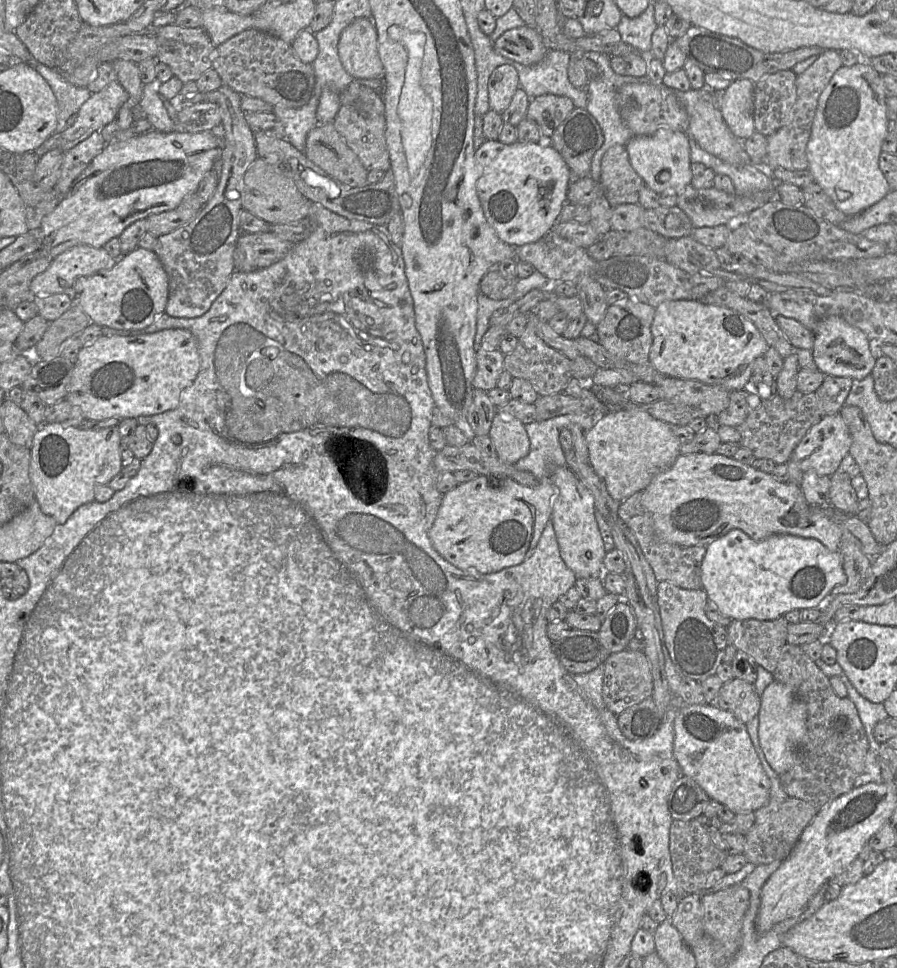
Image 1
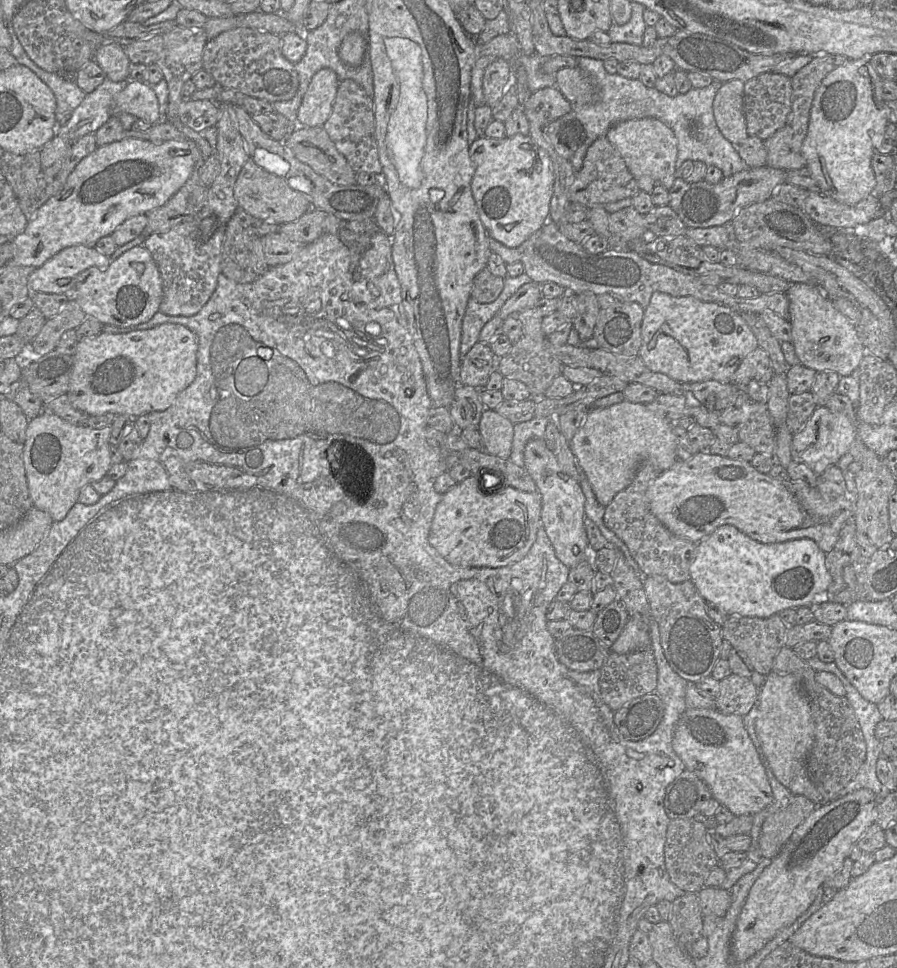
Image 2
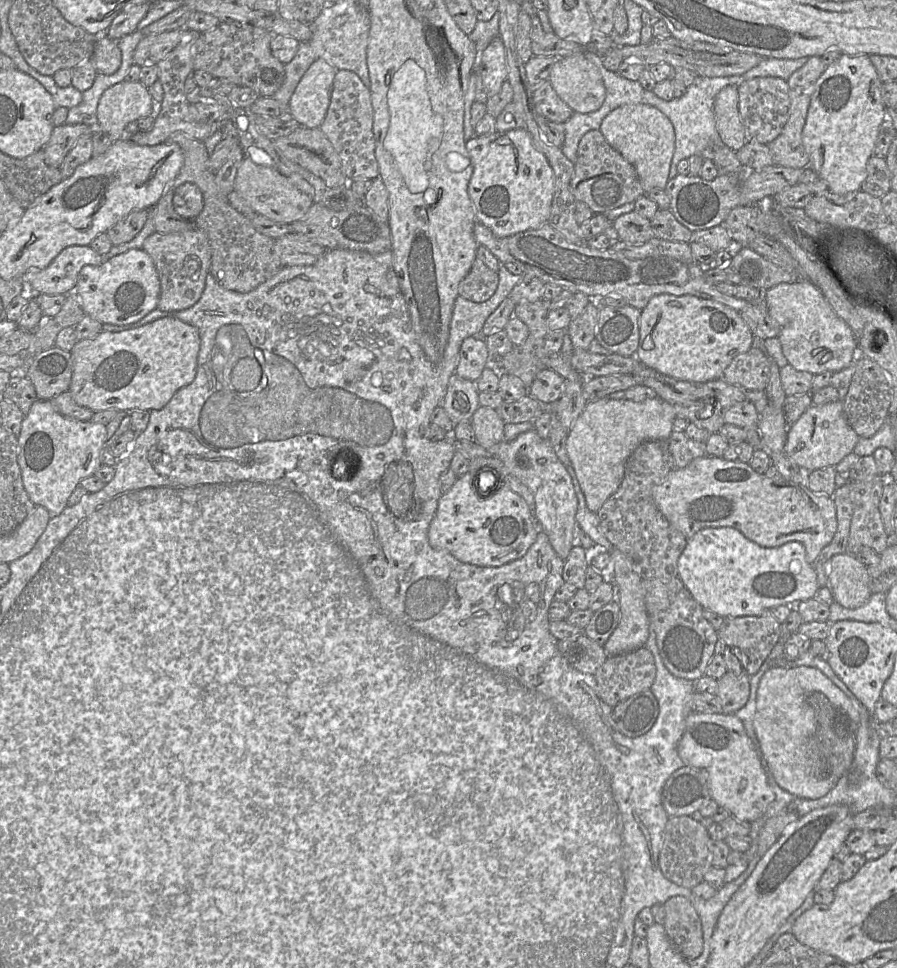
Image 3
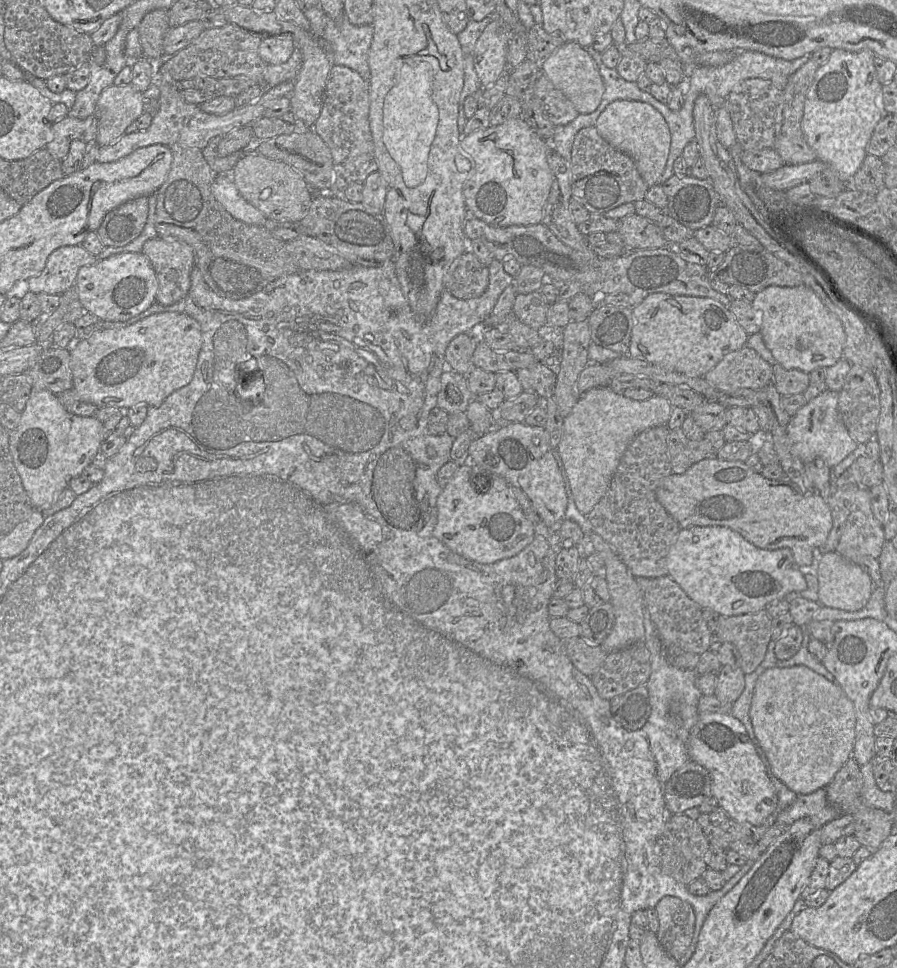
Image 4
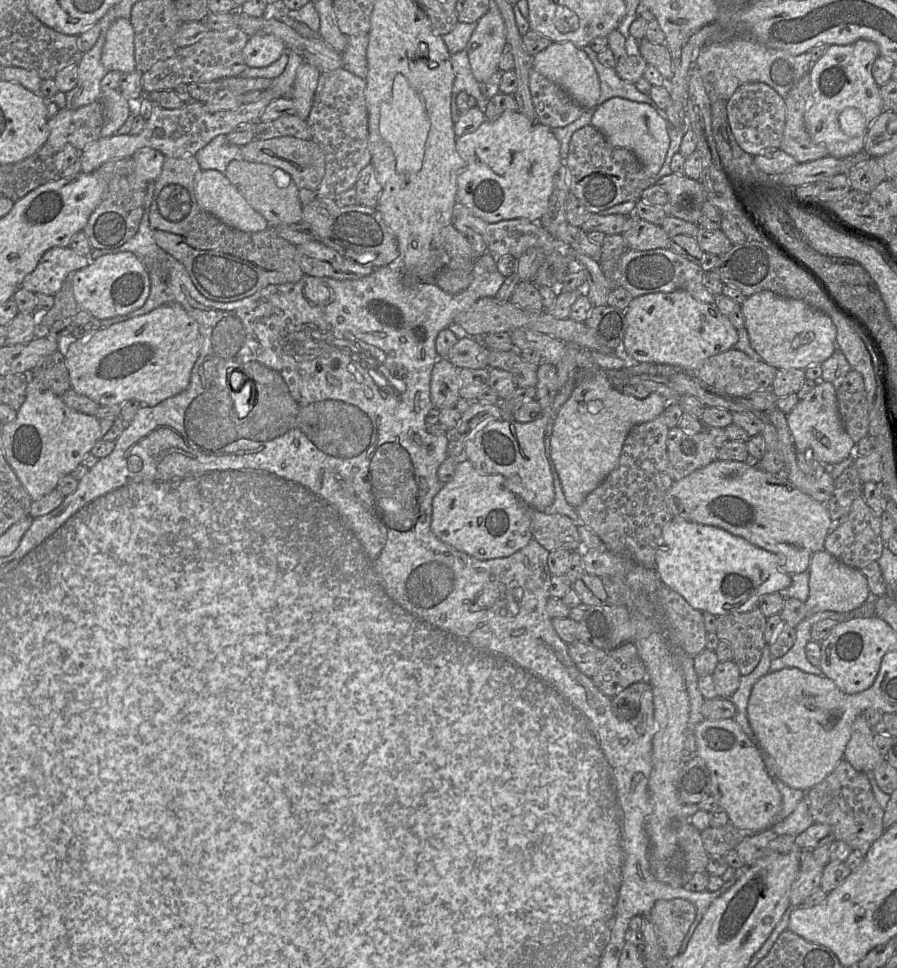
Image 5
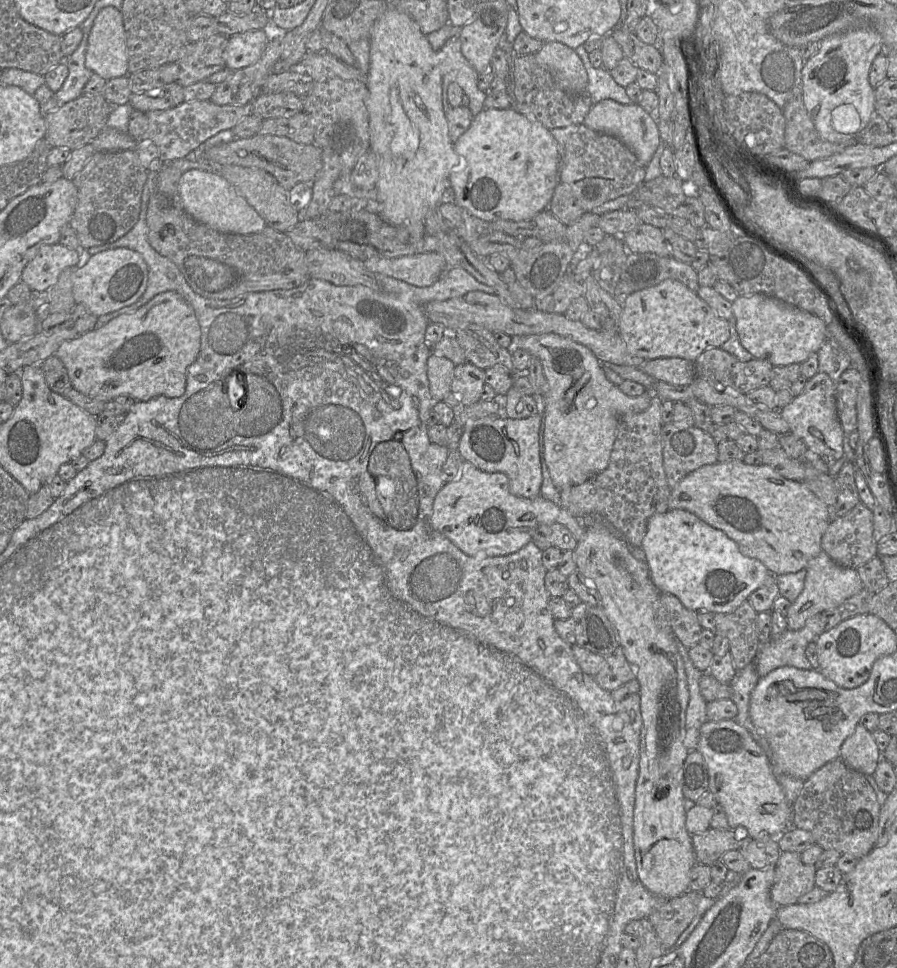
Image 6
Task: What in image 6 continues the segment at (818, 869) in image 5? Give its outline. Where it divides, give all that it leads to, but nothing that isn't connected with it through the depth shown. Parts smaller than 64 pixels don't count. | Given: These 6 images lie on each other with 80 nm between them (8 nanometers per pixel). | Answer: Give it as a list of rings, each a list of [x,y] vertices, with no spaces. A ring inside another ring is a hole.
[[[782,852],[770,888],[772,902],[776,907],[796,904],[799,897],[816,886],[816,871],[814,865],[806,865],[801,861],[800,853]]]

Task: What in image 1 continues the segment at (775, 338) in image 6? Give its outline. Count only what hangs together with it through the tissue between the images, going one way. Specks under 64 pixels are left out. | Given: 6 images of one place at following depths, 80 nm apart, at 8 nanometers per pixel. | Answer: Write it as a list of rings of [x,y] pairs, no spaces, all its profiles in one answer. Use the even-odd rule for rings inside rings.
[[[827,316],[817,322],[813,333],[812,356],[817,369],[824,375],[862,380],[871,374],[880,353],[876,350],[874,342],[860,329],[839,316]]]

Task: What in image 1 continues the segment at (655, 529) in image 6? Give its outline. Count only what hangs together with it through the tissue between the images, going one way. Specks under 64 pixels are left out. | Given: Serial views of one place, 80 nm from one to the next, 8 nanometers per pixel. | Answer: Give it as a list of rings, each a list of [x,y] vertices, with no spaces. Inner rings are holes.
[[[739,529],[706,546],[701,564],[701,581],[708,601],[716,604],[719,611],[732,620],[775,620],[791,610],[816,608],[831,590],[847,580],[838,551],[829,551],[819,541],[792,535],[772,535],[754,540]]]

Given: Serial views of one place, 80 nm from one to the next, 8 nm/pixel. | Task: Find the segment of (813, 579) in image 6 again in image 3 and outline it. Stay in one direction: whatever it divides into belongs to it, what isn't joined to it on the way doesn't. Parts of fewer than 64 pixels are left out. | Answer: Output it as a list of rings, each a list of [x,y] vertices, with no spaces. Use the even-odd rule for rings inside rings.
[[[837,554],[830,560],[828,588],[834,602],[844,608],[855,609],[868,602],[872,593],[865,566],[855,555]]]

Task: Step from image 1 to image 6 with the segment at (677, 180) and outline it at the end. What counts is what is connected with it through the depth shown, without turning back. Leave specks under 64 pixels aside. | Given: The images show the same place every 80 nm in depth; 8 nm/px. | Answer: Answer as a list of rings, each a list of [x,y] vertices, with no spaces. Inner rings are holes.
[[[612,99],[602,100],[591,107],[583,124],[619,139],[633,151],[644,167],[649,164],[661,142],[657,121],[638,104],[625,105]]]

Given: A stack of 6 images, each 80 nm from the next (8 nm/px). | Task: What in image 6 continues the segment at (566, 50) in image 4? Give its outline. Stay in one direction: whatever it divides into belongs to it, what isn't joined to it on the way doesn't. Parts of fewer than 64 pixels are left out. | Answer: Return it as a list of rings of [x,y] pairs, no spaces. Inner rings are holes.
[[[546,42],[534,56],[563,90],[570,94],[586,94],[587,72],[574,49],[560,42]]]

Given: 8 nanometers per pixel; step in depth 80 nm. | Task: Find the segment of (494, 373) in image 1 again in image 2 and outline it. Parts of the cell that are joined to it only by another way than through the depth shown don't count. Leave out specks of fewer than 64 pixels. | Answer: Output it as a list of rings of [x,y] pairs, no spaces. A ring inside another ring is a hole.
[[[478,341],[462,356],[460,380],[462,385],[482,390],[495,370],[498,370],[498,358],[489,345]]]

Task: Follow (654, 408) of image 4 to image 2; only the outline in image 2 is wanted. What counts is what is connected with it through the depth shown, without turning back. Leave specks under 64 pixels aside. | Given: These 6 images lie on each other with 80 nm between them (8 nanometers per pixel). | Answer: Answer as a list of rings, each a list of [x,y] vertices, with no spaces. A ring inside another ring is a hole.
[[[626,399],[606,408],[592,408],[569,447],[583,469],[598,503],[604,507],[628,487],[639,465],[650,460],[664,472],[677,460],[674,425],[648,408]]]

